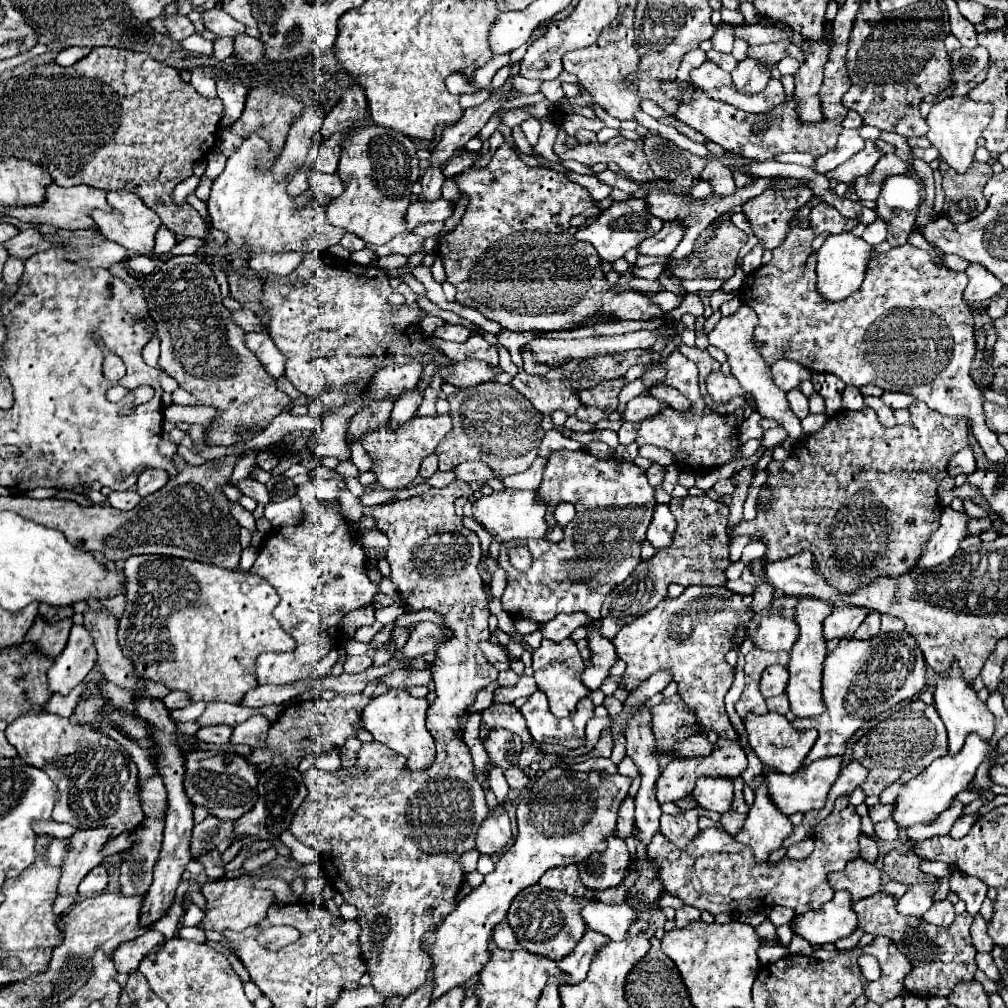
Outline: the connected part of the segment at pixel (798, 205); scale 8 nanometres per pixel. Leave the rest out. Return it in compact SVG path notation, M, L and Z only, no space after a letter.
M766 189L762 197L750 199L742 205L742 213L746 215L752 235L758 237L762 249L776 249L786 239L790 231L790 223L796 213L814 197L812 189L786 189L774 191Z

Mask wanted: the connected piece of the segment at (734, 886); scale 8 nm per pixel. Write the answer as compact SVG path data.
M848 795L836 799L832 813L814 827L814 851L804 861L778 861L770 865L758 865L748 845L734 841L720 829L700 831L686 849L678 849L662 833L656 833L650 841L650 859L660 865L658 877L664 881L668 893L680 897L686 905L700 911L728 913L728 911L758 911L760 907L784 905L796 913L808 913L834 897L834 889L826 877L834 871L842 871L850 859L858 857L858 837L862 831L860 815L848 801Z

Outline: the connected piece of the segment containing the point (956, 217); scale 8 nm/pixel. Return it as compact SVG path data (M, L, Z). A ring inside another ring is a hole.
M940 161L942 173L942 189L946 193L942 215L952 223L964 223L986 211L986 199L982 189L986 181L992 177L992 167L988 163L974 161L970 169L960 175L954 169L948 169L944 161Z

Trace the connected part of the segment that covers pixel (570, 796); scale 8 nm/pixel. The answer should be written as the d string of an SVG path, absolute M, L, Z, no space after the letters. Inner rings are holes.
M552 767L542 773L526 791L522 791L516 807L518 837L514 845L502 853L494 871L484 875L482 885L470 891L456 909L442 921L438 931L426 933L426 947L432 955L432 971L436 989L432 999L462 985L476 975L488 961L488 945L494 925L508 913L512 899L526 887L538 883L546 869L572 865L586 859L594 851L606 849L606 837L616 827L616 811L630 789L630 779L610 773L578 773Z

